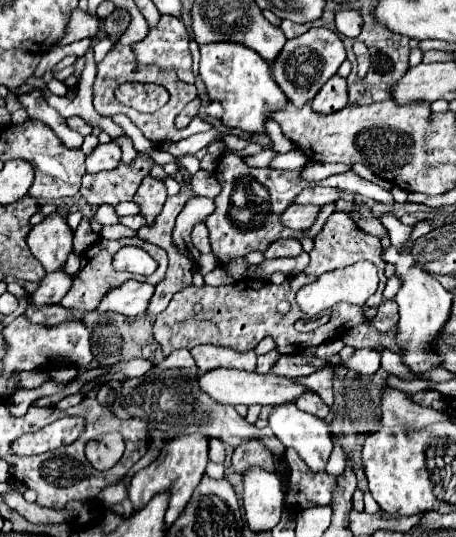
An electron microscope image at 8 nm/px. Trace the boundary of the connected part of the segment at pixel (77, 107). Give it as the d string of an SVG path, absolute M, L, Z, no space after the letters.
M99 32L97 36L91 38L91 48L89 52L85 54L85 68L81 72L81 80L79 80L79 88L77 88L77 96L73 100L67 100L67 98L59 98L55 94L51 94L49 90L43 90L43 94L47 96L49 104L63 116L63 118L69 118L69 116L81 116L87 124L93 124L93 126L99 126L103 132L107 132L111 138L115 136L121 136L123 130L111 120L111 118L103 118L95 112L93 108L93 82L95 82L95 74L97 74L97 64L95 64L95 58L93 58L93 48L99 40L103 40L107 34L105 32Z

